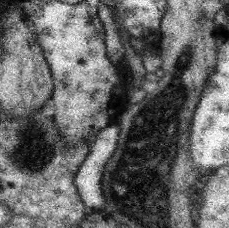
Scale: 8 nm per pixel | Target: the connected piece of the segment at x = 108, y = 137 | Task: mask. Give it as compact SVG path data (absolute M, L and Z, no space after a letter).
M113 123L100 129L89 141L89 153L74 175L76 192L87 211L101 212L103 207L100 184L102 171L107 160L113 156L119 132L119 126Z

